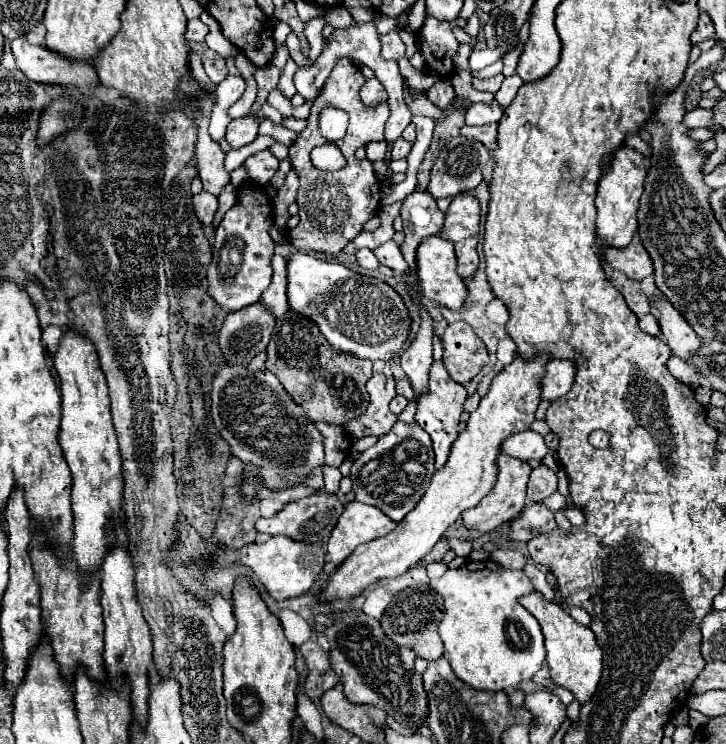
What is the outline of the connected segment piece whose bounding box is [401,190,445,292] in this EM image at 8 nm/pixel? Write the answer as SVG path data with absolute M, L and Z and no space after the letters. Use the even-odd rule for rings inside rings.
M417 190L403 200L401 218L403 218L403 234L405 234L405 244L401 246L401 252L409 262L409 276L411 276L409 284L411 290L415 292L419 290L415 286L415 250L423 238L441 232L445 214L437 208L435 200L427 192Z

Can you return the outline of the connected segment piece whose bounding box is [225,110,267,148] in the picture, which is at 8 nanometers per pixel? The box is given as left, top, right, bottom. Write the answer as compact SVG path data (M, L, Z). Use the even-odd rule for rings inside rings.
M257 110L253 116L243 116L243 118L231 120L229 126L227 126L225 140L231 144L231 148L247 146L253 138L257 138L259 126L261 126L263 118L267 118L267 116L263 114L263 110Z

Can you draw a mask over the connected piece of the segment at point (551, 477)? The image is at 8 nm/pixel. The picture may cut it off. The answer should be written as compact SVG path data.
M541 464L531 472L529 486L527 486L529 502L541 502L543 498L551 496L555 490L557 490L557 476L547 466Z

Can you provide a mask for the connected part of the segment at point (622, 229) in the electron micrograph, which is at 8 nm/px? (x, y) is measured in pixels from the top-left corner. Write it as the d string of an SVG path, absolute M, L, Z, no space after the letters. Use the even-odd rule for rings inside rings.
M623 146L617 152L613 152L613 160L607 166L605 176L599 182L597 188L597 198L595 198L595 208L597 208L597 256L605 264L605 252L607 248L627 248L633 234L637 232L637 208L639 208L639 198L643 194L643 184L645 184L645 158L629 148Z

